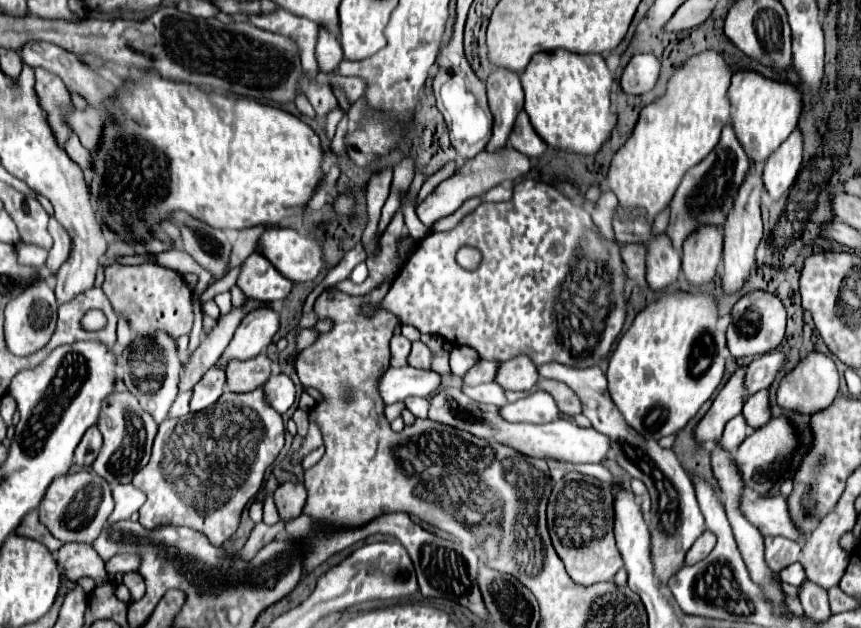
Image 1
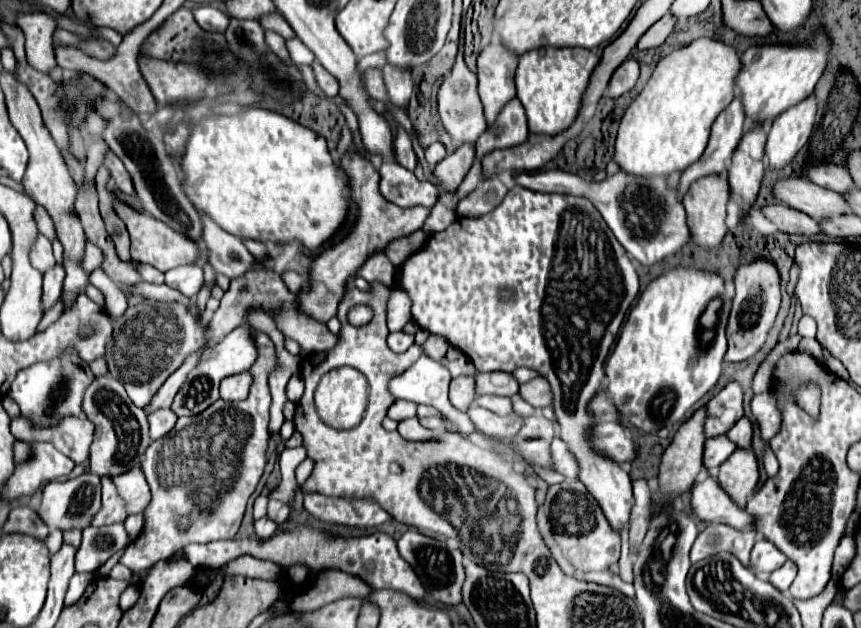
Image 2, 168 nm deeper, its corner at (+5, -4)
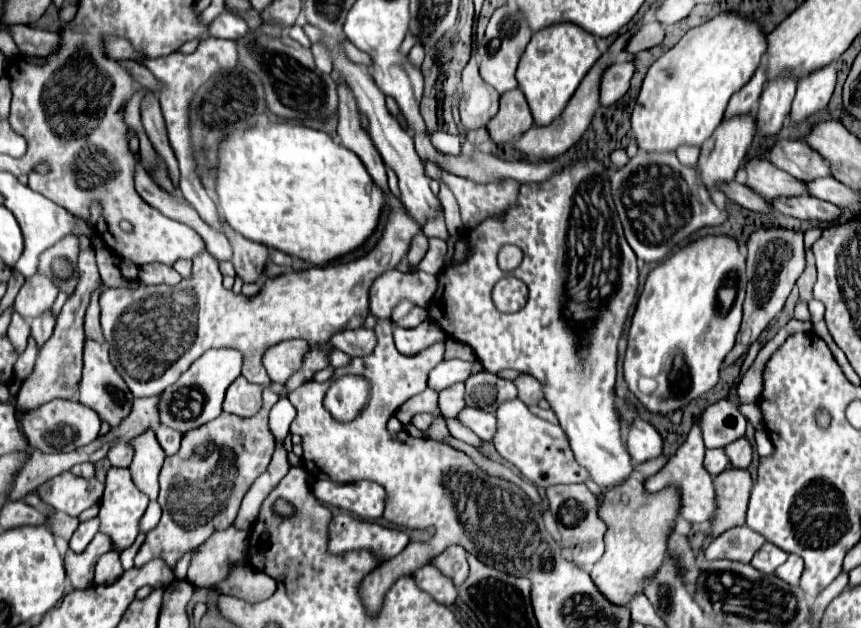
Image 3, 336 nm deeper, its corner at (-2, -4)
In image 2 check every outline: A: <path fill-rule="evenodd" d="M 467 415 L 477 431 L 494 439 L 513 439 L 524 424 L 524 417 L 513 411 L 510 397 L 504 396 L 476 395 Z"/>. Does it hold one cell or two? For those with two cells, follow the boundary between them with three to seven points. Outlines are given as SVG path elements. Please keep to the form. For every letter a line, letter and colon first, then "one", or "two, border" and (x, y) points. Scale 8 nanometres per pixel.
A: two, border (473, 403), (488, 408), (497, 414), (505, 414), (512, 411)

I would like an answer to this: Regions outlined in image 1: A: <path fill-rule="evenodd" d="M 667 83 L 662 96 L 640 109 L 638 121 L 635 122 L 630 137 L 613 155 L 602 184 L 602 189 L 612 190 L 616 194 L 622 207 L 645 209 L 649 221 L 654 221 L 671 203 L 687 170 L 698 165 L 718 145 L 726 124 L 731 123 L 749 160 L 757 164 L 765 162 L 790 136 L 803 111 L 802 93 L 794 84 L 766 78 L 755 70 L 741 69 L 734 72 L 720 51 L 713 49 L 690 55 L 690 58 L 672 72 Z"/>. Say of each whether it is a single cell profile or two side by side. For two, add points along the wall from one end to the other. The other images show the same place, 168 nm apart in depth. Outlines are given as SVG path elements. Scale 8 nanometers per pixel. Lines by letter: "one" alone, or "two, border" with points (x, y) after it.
A: two, border (734, 72), (730, 77), (730, 84), (726, 92), (726, 97), (731, 105), (731, 122)

